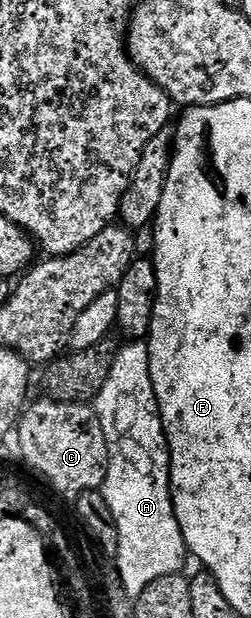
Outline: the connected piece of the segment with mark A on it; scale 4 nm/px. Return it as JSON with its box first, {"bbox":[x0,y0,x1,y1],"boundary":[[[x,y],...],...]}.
{"bbox":[94,342,188,598],"boundary":[[[126,342],[118,353],[113,353],[108,364],[104,390],[94,401],[94,413],[100,418],[100,426],[104,430],[104,438],[108,442],[108,470],[106,481],[100,489],[102,497],[108,502],[108,510],[112,510],[112,518],[118,531],[118,551],[116,567],[122,585],[132,598],[144,594],[144,590],[156,578],[177,576],[183,571],[188,553],[184,534],[180,530],[180,522],[176,522],[176,514],[172,506],[170,493],[170,447],[166,445],[166,431],[162,425],[162,415],[158,409],[158,399],[152,386],[150,373],[150,346],[146,342]]]}

